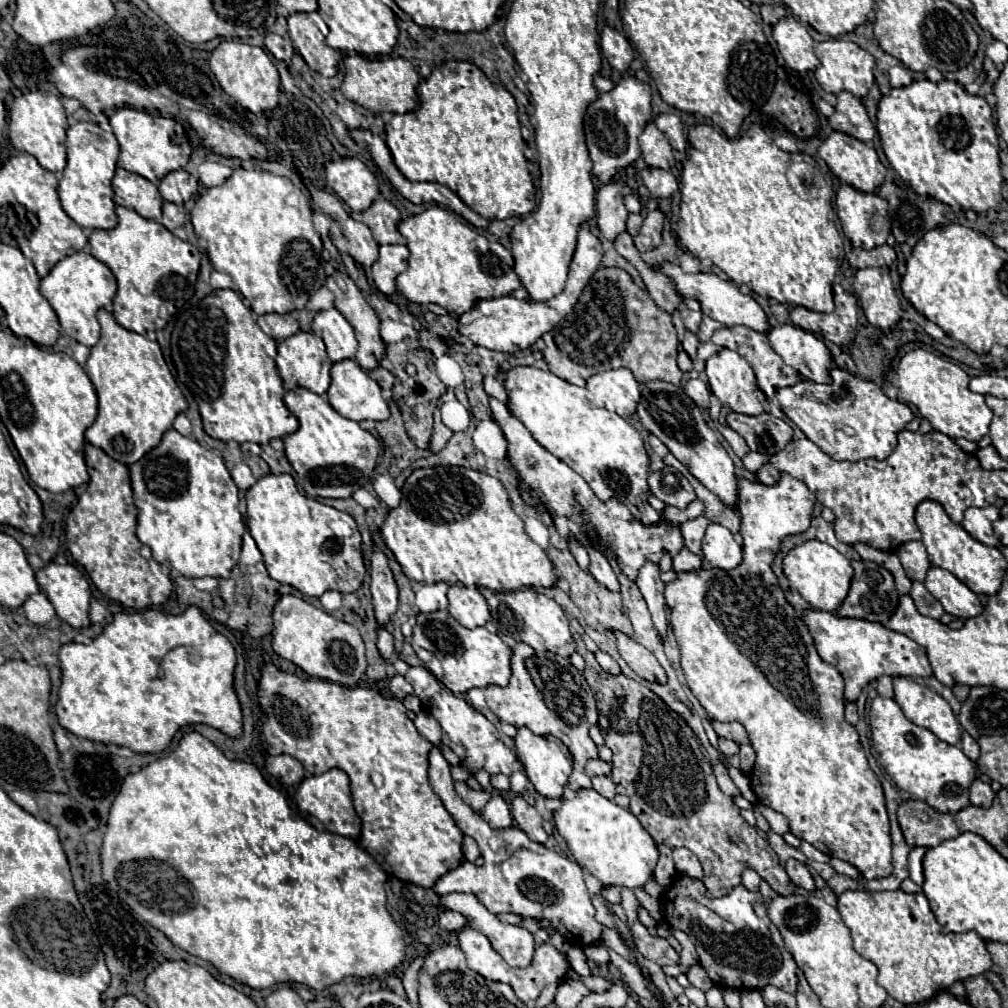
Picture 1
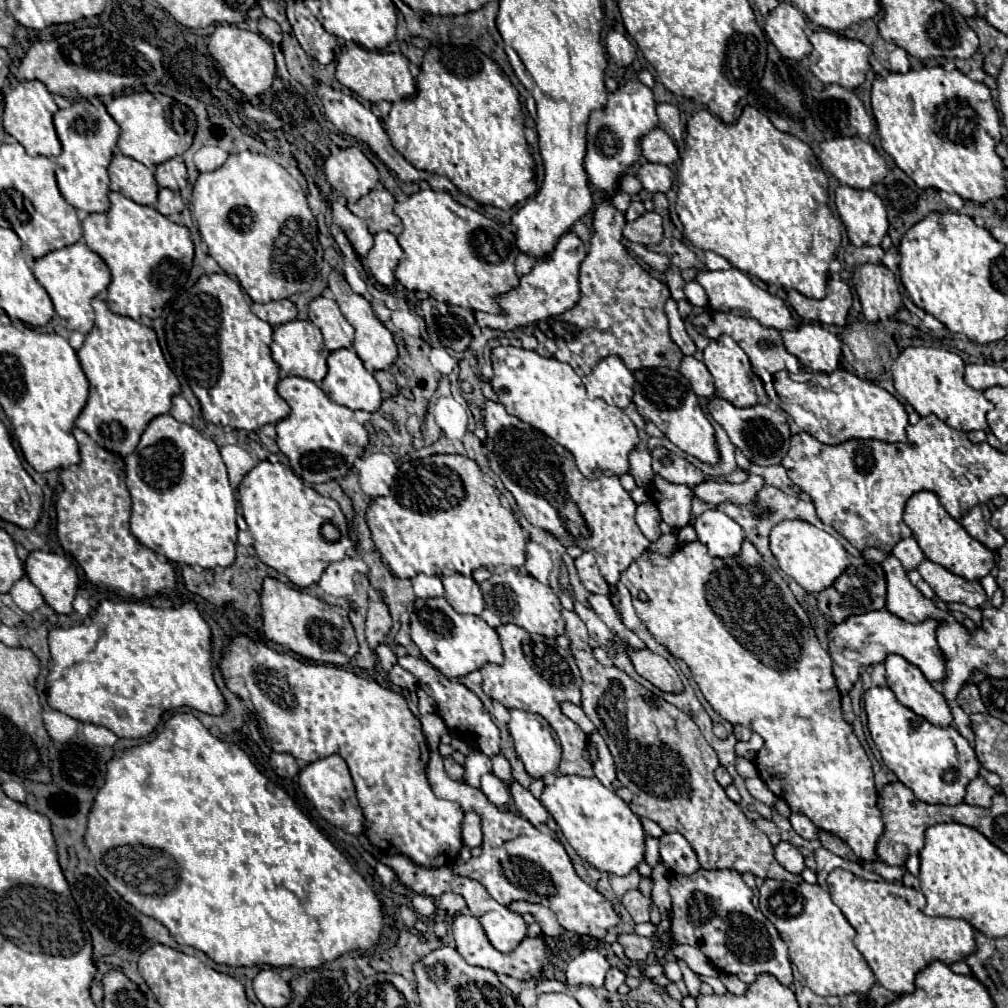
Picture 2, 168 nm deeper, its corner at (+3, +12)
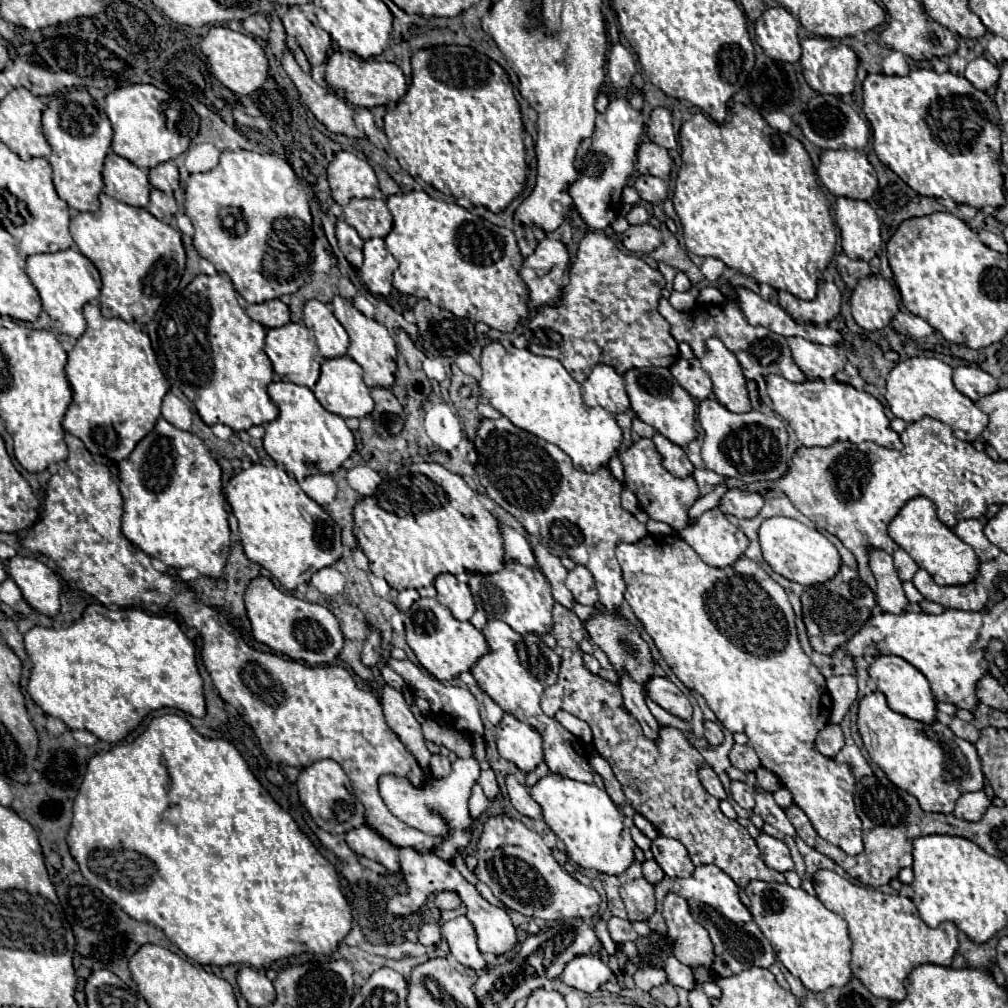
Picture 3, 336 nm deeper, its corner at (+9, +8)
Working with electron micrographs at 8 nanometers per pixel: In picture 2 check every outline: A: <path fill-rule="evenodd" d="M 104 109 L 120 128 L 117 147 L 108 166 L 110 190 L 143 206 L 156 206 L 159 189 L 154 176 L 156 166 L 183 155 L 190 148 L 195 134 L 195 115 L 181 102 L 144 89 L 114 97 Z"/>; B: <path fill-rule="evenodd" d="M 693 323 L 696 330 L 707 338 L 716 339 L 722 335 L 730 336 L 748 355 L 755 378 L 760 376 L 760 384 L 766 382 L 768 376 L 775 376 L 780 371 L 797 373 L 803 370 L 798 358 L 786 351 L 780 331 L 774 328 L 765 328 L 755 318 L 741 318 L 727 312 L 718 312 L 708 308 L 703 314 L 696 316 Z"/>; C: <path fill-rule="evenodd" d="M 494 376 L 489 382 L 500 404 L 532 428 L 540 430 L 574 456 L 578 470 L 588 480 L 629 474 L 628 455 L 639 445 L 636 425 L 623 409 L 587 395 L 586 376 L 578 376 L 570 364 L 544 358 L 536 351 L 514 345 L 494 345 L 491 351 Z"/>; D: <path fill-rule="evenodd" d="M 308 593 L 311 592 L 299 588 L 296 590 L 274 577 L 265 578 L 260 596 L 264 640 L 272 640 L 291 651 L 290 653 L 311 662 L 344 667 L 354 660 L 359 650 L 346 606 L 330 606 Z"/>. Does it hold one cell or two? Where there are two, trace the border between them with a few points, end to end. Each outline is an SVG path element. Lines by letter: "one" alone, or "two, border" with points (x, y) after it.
A: two, border (116, 150), (118, 149), (124, 155), (133, 157), (154, 169)
B: one
C: one
D: one

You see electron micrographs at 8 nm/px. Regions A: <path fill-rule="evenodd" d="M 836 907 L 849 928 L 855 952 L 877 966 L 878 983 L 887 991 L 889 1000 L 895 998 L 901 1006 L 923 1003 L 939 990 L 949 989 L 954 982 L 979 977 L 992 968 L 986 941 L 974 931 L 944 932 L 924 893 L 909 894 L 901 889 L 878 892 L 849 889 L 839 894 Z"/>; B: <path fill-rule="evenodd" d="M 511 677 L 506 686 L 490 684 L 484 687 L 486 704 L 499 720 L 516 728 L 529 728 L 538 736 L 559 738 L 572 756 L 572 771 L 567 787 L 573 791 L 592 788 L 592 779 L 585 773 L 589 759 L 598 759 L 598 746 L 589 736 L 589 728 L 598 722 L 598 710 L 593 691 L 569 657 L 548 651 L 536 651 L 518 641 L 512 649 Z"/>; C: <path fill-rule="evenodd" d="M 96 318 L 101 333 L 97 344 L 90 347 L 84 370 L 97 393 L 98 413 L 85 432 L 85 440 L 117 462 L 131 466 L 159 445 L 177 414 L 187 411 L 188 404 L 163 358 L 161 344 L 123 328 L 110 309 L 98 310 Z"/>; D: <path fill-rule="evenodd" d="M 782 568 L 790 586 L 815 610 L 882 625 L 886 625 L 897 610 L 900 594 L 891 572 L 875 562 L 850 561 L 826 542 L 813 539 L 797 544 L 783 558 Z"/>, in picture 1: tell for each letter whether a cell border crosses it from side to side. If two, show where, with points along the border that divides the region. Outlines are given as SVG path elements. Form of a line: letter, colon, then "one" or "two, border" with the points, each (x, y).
A: one
B: one
C: one
D: two, border (850, 561), (853, 575), (850, 579), (848, 591), (835, 610), (836, 612)

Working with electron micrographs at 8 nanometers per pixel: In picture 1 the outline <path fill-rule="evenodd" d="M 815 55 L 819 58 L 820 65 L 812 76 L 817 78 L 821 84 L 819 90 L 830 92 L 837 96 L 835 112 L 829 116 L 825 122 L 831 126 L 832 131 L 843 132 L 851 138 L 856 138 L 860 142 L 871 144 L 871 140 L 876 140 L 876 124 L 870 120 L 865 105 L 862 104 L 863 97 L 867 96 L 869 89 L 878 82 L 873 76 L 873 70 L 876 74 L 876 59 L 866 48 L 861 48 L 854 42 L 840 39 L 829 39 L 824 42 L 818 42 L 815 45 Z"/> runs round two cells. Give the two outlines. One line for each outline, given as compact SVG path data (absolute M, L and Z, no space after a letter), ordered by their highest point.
M837 38L829 39L816 43L814 52L819 58L820 65L814 70L812 76L815 76L817 82L821 84L819 90L835 95L847 91L853 96L863 99L863 97L867 96L869 89L878 82L873 76L873 70L875 74L877 70L876 59L866 48L861 48L854 42Z
M844 91L836 94L837 104L833 116L829 116L825 122L831 126L832 131L843 132L860 142L871 144L876 140L876 124L870 120L862 99Z

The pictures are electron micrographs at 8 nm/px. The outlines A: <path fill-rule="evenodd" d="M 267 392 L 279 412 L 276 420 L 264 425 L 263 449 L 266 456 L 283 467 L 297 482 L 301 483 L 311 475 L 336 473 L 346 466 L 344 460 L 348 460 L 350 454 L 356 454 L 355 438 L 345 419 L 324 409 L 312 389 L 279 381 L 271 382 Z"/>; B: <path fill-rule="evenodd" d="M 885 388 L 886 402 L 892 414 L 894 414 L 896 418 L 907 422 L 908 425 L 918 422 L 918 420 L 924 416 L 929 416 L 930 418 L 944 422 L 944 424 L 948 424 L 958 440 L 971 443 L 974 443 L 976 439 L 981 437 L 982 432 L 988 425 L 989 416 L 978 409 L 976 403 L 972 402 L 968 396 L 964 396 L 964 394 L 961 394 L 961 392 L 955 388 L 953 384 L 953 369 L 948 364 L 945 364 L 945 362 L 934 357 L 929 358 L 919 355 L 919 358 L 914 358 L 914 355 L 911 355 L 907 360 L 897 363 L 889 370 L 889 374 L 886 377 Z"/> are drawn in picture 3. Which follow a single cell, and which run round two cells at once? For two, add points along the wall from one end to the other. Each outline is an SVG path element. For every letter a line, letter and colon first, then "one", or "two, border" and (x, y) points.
A: one
B: one

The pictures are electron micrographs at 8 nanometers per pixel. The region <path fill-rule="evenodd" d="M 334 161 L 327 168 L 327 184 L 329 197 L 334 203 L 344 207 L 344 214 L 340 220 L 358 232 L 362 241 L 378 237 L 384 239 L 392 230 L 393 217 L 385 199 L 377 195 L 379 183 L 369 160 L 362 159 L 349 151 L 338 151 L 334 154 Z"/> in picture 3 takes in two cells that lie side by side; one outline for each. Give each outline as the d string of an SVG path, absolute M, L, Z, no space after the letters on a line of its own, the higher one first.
M338 151L327 168L329 197L342 207L354 198L373 198L379 192L379 183L369 160L349 151Z
M380 195L373 198L354 198L343 209L344 214L341 215L340 220L354 228L358 232L358 236L362 238L362 241L370 240L370 238L374 237L384 239L390 230L392 230L392 214L390 213L387 202Z

